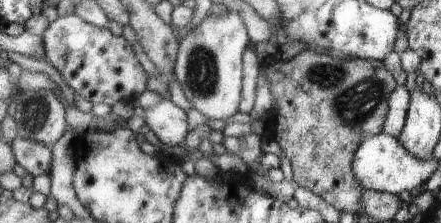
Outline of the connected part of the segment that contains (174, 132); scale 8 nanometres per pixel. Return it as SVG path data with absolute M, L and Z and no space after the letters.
M170 99L145 109L145 123L165 145L184 143L189 133L187 113Z

